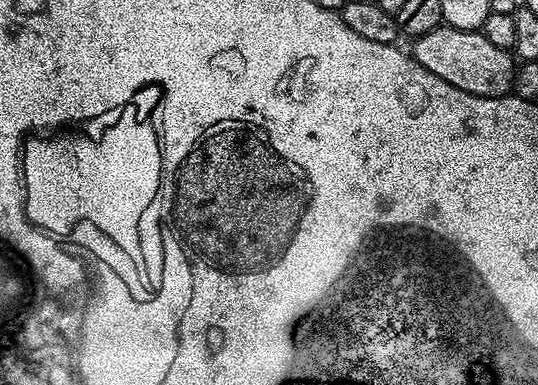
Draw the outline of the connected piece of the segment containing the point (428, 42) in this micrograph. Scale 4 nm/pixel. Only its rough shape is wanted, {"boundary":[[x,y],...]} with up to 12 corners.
{"boundary":[[480,31],[416,37],[417,63],[466,93],[513,90],[513,56]]}

